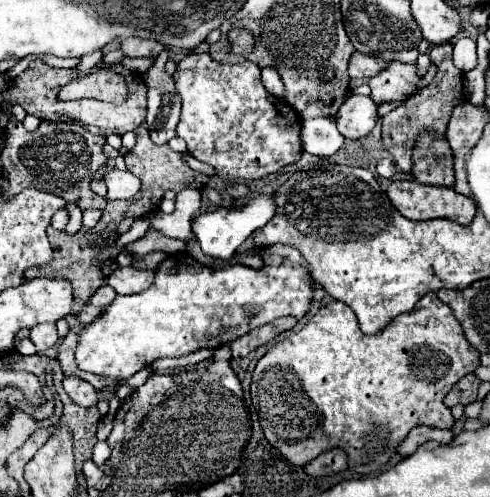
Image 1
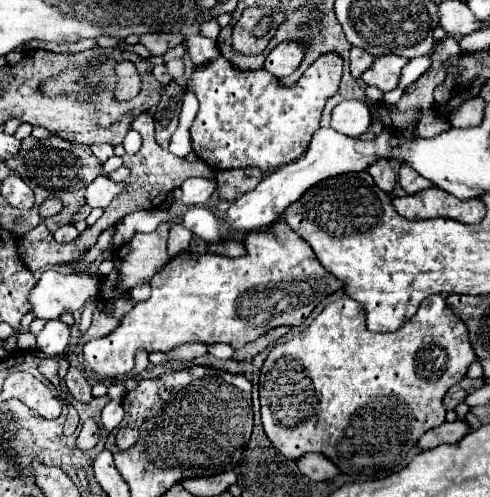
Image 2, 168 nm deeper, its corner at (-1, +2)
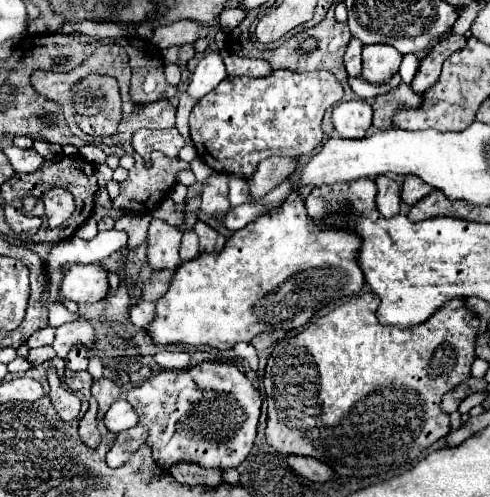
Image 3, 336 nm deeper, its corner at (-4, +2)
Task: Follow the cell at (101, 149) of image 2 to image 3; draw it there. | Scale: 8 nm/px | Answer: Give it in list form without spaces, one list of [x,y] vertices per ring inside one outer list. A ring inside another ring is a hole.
[[[87,145],[84,159],[90,161],[90,163],[104,163],[106,161],[106,153],[96,145]]]

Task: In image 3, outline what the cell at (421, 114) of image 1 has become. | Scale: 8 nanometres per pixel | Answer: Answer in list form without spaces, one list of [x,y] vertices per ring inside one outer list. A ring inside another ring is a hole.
[[[450,33],[448,37],[442,37],[440,43],[436,43],[428,51],[428,55],[420,61],[420,69],[418,69],[418,73],[416,73],[416,77],[414,77],[412,85],[410,85],[412,91],[422,95],[426,89],[430,89],[440,77],[440,69],[442,69],[444,59],[448,59],[450,53],[462,49],[464,45],[466,45],[466,37],[464,35]]]

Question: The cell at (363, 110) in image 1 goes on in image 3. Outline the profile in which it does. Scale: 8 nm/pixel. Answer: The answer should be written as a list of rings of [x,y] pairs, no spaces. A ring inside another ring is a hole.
[[[342,101],[332,111],[332,123],[340,137],[362,139],[372,125],[372,107],[366,101]]]

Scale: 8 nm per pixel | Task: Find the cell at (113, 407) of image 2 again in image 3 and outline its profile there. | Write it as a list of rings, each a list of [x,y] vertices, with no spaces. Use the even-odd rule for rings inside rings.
[[[120,399],[120,401],[112,403],[112,407],[108,409],[108,413],[104,415],[104,425],[112,433],[120,433],[124,429],[130,429],[136,423],[138,423],[136,411],[132,409],[132,405],[126,399]]]

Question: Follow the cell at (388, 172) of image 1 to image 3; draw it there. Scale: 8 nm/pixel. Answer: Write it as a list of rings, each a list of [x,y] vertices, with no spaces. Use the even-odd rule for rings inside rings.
[[[380,175],[376,179],[376,185],[378,185],[378,197],[376,197],[376,203],[380,207],[380,213],[384,217],[392,217],[398,213],[398,203],[400,203],[400,187],[394,179],[390,177],[384,177]]]

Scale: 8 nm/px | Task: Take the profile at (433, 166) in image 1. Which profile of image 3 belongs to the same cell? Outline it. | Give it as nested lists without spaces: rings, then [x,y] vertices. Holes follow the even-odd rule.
[[[406,175],[404,183],[402,183],[402,199],[408,205],[414,205],[416,201],[420,201],[422,197],[426,197],[428,193],[432,193],[434,187],[424,183],[420,177],[416,175]]]

